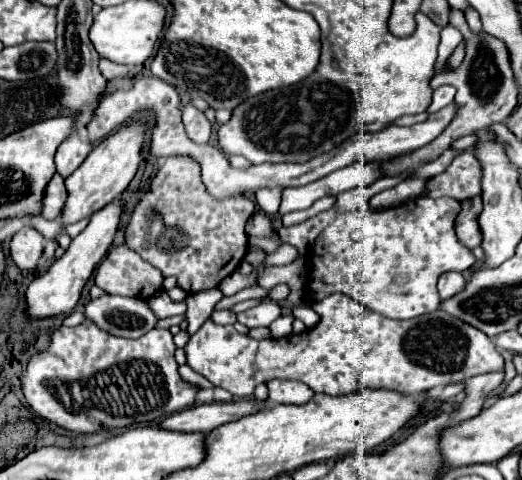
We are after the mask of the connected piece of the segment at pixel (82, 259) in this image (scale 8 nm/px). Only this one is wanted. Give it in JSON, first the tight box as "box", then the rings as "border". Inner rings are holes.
{"box":[25,199,121,321],"border":[[[115,199],[111,205],[103,207],[101,211],[91,215],[89,225],[85,227],[83,233],[79,233],[69,249],[65,251],[65,255],[61,259],[57,259],[47,273],[35,277],[27,291],[25,291],[25,317],[31,321],[39,321],[39,319],[47,319],[47,317],[55,317],[61,313],[71,313],[81,297],[81,291],[87,283],[87,279],[91,277],[93,269],[99,265],[99,261],[105,257],[105,253],[109,251],[109,245],[115,237],[117,225],[119,225],[119,215],[121,215],[121,199]]]}

